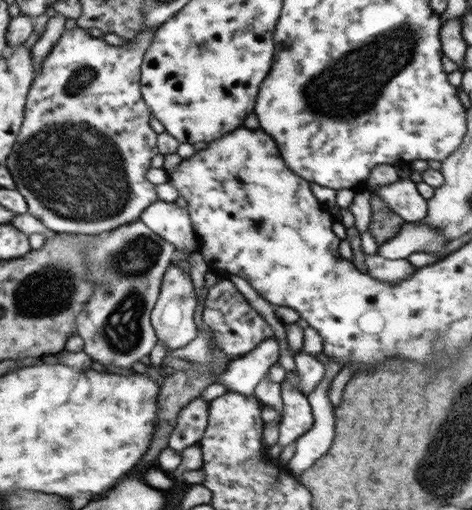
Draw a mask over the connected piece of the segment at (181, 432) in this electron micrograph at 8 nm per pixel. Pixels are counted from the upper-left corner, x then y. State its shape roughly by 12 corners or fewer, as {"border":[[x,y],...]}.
{"border":[[201,396],[179,413],[169,448],[197,445],[208,425],[209,402]]}

